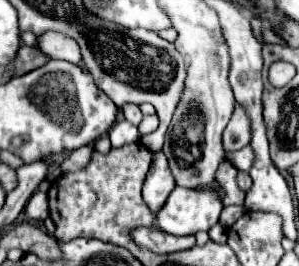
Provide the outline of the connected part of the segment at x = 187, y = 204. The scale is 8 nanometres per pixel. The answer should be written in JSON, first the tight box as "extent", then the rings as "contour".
{"extent":[157,187,223,235],"contour":[[[175,187],[165,207],[157,213],[157,225],[171,235],[195,235],[197,231],[209,231],[217,221],[223,203],[215,189],[211,191],[187,191],[187,187]]]}

